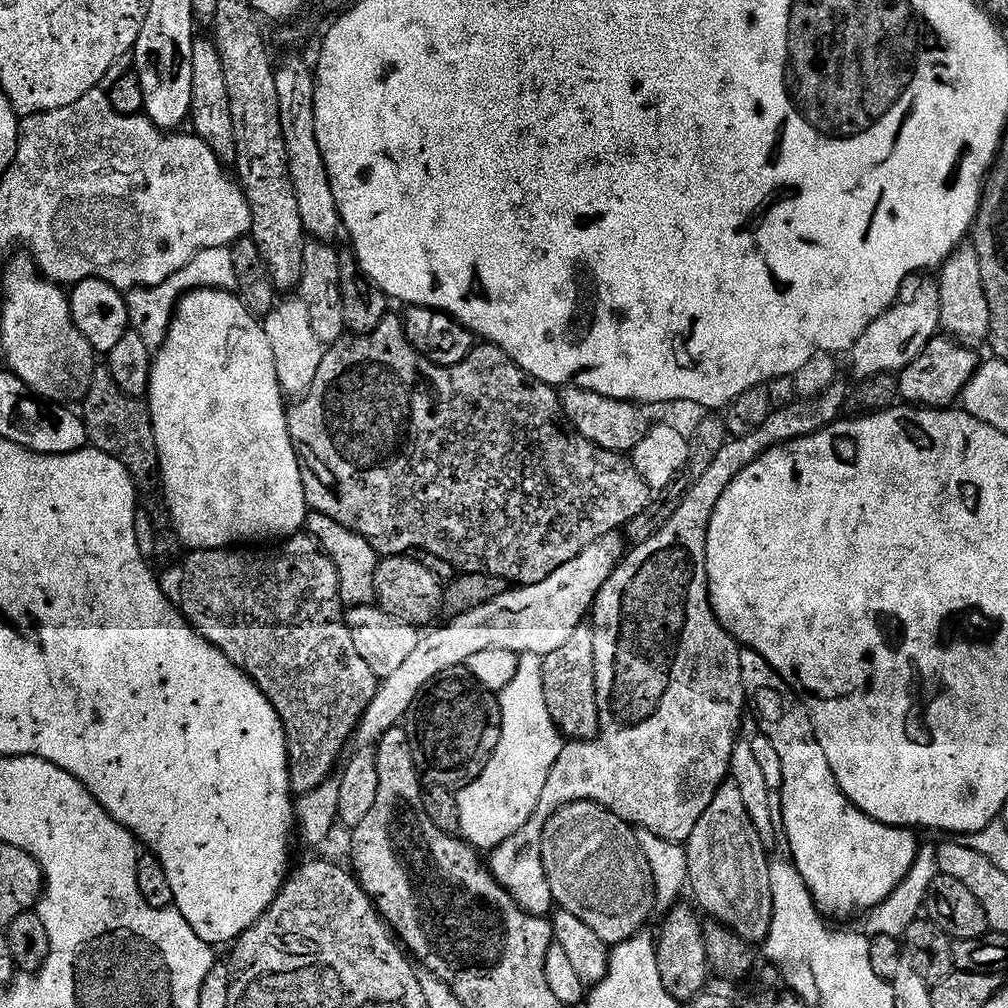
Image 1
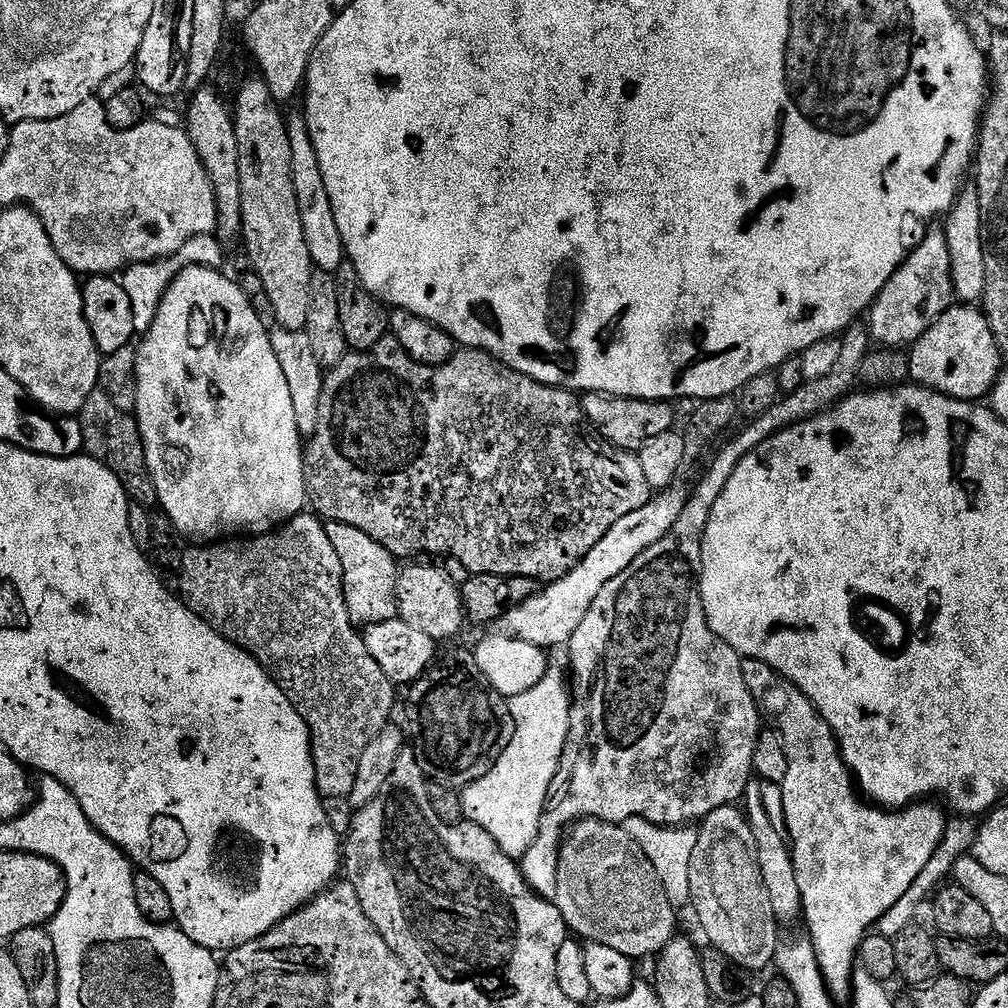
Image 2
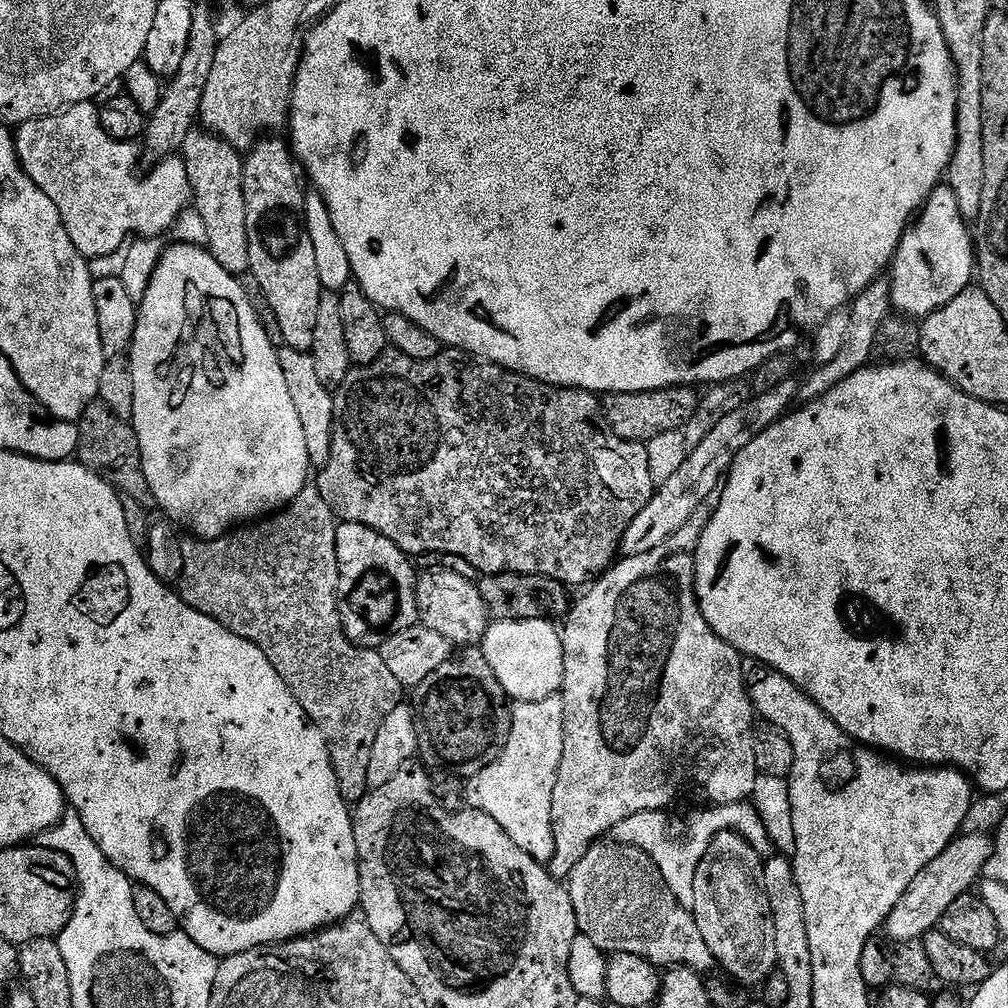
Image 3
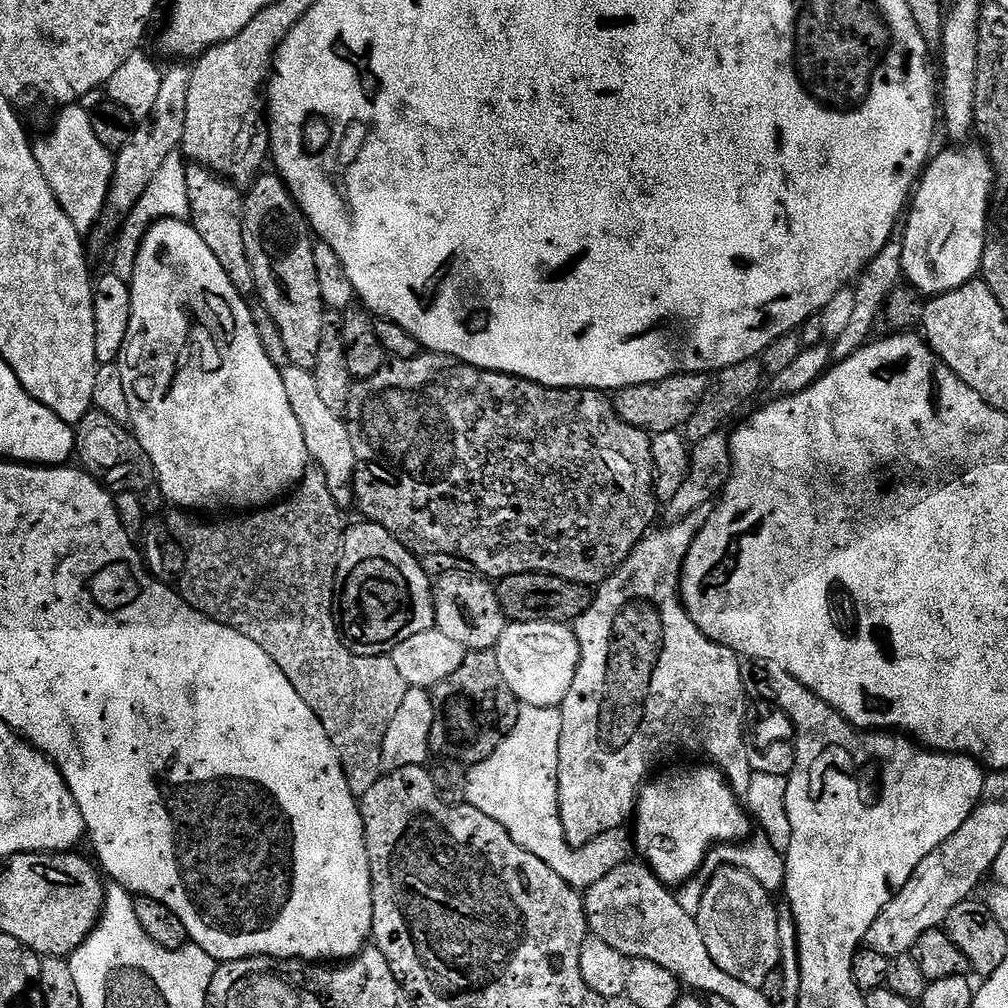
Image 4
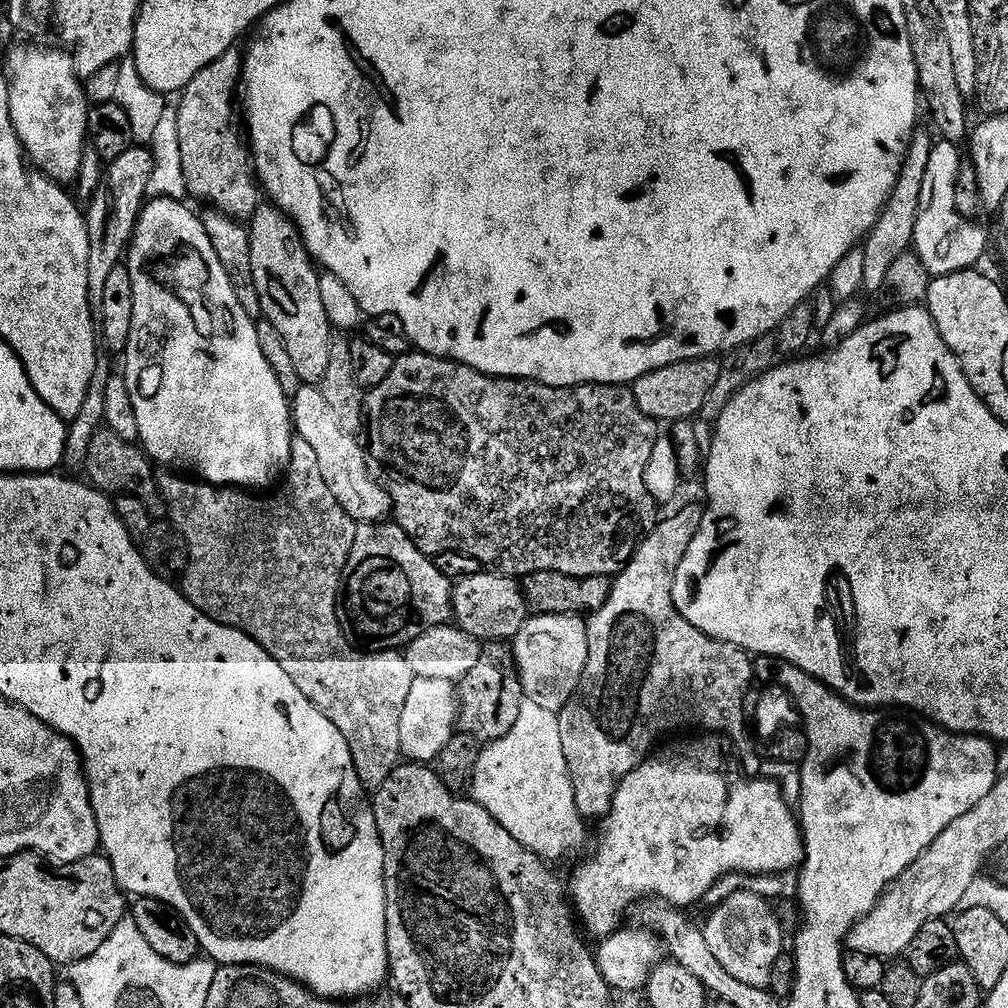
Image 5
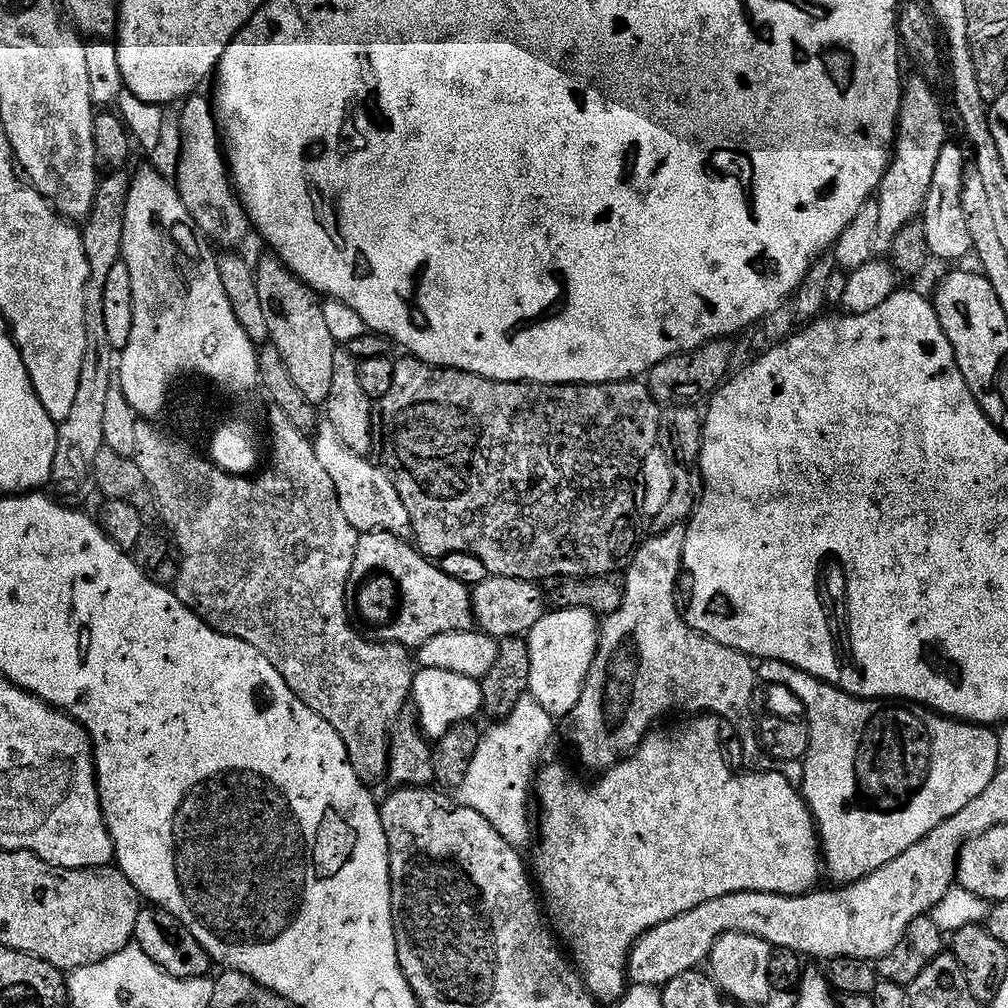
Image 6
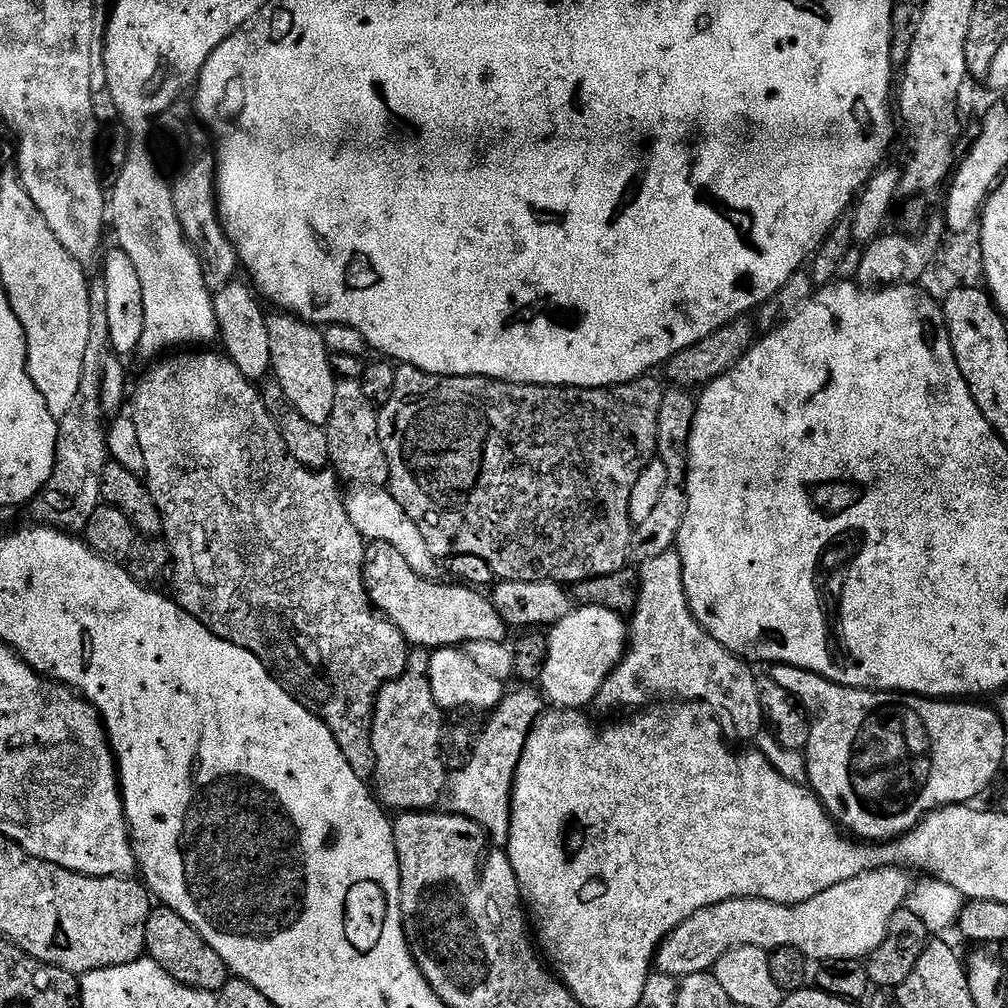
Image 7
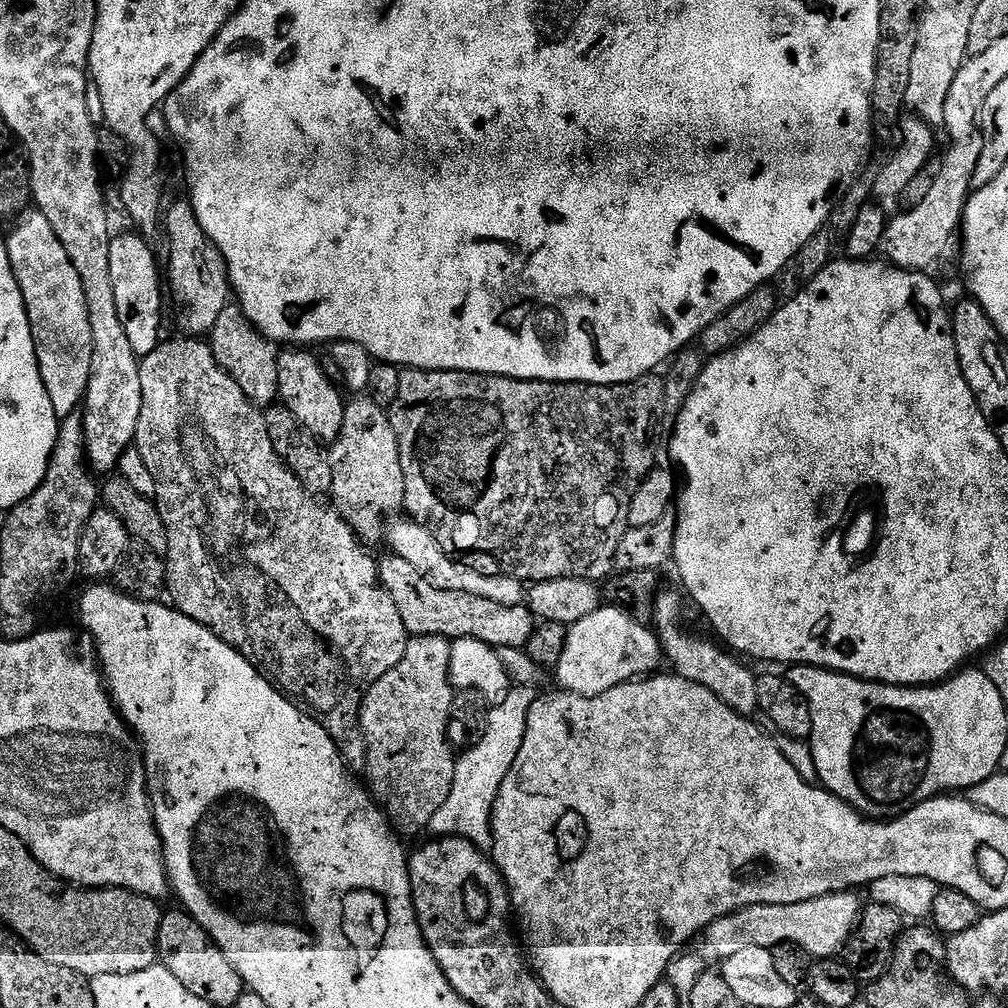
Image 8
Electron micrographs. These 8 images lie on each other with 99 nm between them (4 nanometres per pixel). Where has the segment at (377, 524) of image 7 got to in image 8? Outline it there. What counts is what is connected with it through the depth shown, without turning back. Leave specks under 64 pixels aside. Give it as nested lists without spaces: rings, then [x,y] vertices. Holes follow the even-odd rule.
[[[408,518],[391,521],[386,530],[387,543],[393,555],[405,558],[410,566],[440,590],[451,590],[455,593],[478,594],[478,598],[490,598],[490,602],[498,602],[502,606],[518,606],[526,600],[526,588],[521,581],[503,574],[494,578],[486,578],[474,570],[467,569],[463,561],[455,560],[449,553],[442,551],[441,544],[430,534],[427,527]]]

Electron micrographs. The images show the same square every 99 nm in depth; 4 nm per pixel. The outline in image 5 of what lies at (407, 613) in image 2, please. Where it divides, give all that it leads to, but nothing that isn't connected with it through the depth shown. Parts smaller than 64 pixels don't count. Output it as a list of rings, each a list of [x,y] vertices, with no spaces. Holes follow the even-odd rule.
[[[482,570],[455,581],[452,590],[452,620],[455,627],[481,642],[512,642],[530,618],[523,587],[513,577],[495,570]]]

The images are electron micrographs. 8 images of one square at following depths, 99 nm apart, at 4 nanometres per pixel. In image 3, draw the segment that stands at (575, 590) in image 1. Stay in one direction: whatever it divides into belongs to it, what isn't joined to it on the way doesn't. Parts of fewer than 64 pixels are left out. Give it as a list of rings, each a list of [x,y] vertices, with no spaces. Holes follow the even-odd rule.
[[[792,378],[783,380],[768,392],[753,395],[745,404],[738,406],[738,410],[726,414],[726,418],[722,418],[722,422],[718,422],[718,426],[714,426],[714,430],[710,430],[710,434],[706,434],[706,438],[702,438],[702,442],[698,442],[698,446],[689,451],[686,462],[682,462],[682,467],[653,491],[650,502],[624,531],[619,551],[624,556],[641,556],[653,552],[678,530],[682,530],[682,526],[690,522],[694,510],[698,510],[698,506],[713,499],[714,493],[727,477],[728,469],[735,462],[737,454],[750,442],[754,442],[754,438],[762,434],[762,430],[770,427],[797,403],[800,384],[794,381],[795,379]],[[712,491],[714,491],[713,496]]]

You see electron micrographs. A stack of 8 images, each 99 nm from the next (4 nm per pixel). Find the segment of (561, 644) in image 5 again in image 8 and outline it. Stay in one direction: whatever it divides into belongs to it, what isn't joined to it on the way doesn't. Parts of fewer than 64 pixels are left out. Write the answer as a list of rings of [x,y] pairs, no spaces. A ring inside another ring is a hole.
[[[602,606],[590,618],[582,618],[582,622],[569,627],[566,650],[562,650],[554,675],[563,691],[601,696],[614,690],[614,686],[655,673],[659,664],[662,664],[662,649],[655,631],[622,608]]]

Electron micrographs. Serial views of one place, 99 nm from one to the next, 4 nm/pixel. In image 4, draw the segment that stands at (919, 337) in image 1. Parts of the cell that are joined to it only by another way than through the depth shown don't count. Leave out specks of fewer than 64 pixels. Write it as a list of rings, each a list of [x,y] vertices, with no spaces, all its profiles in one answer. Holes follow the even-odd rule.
[[[939,152],[929,159],[928,167],[924,169],[910,197],[910,211],[902,233],[903,279],[925,298],[958,290],[958,286],[971,284],[981,275],[980,263],[988,233],[986,201],[994,187],[994,172],[987,163],[979,164],[964,152]]]

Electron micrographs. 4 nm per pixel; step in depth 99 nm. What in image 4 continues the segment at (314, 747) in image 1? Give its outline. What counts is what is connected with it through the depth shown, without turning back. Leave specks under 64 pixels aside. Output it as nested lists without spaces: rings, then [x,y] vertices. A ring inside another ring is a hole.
[[[317,466],[309,467],[287,498],[281,499],[271,506],[249,511],[247,514],[233,515],[236,516],[233,520],[224,520],[221,524],[199,524],[198,521],[191,520],[188,516],[191,515],[184,510],[172,510],[172,513],[167,513],[166,516],[169,530],[176,535],[186,554],[186,570],[178,581],[180,595],[190,607],[197,608],[203,616],[209,616],[211,620],[238,630],[238,634],[246,634],[246,638],[250,638],[250,642],[258,642],[258,646],[262,646],[262,650],[266,650],[266,654],[270,654],[270,658],[274,658],[274,662],[278,662],[278,670],[282,670],[282,674],[286,674],[286,678],[290,678],[290,686],[294,686],[294,690],[298,690],[298,694],[302,694],[302,702],[306,702],[306,706],[310,706],[310,710],[314,710],[314,714],[322,722],[330,742],[336,747],[336,753],[340,756],[350,790],[358,798],[364,796],[366,790],[370,790],[370,786],[374,786],[374,782],[378,782],[381,778],[383,739],[391,719],[397,713],[398,706],[402,704],[409,687],[402,678],[402,674],[398,674],[391,655],[359,656],[351,652],[340,639],[340,630],[336,626],[336,614],[332,610],[332,594],[336,586],[336,571],[340,565],[340,549],[344,543],[346,524],[340,521],[342,511],[331,497],[326,474]]]

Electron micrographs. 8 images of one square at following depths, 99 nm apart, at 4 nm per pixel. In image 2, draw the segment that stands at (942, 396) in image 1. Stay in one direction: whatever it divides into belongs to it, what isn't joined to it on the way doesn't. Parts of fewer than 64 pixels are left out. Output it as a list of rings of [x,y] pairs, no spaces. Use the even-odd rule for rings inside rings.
[[[953,306],[932,321],[922,338],[911,345],[908,375],[911,383],[919,387],[941,392],[955,400],[980,402],[991,393],[1000,379],[1000,363],[1000,347],[983,311],[976,306]]]

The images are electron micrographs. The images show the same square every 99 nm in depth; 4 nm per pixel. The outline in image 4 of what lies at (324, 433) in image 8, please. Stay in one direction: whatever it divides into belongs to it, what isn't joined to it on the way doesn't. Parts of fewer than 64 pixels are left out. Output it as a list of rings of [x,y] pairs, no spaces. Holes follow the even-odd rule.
[[[278,174],[264,175],[257,175],[244,196],[242,238],[246,238],[246,254],[254,270],[259,303],[270,310],[270,318],[274,318],[282,334],[288,364],[312,370],[318,362],[318,346],[322,346],[326,327],[326,309],[314,266],[314,240],[284,180]]]

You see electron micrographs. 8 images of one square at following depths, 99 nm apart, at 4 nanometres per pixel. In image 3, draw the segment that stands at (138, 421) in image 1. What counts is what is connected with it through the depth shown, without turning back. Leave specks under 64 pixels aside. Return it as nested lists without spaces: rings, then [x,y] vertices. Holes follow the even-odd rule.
[[[94,402],[80,416],[80,441],[76,447],[79,463],[112,485],[117,492],[144,502],[149,499],[148,483],[140,457],[140,443],[131,423],[116,416],[106,405]]]

